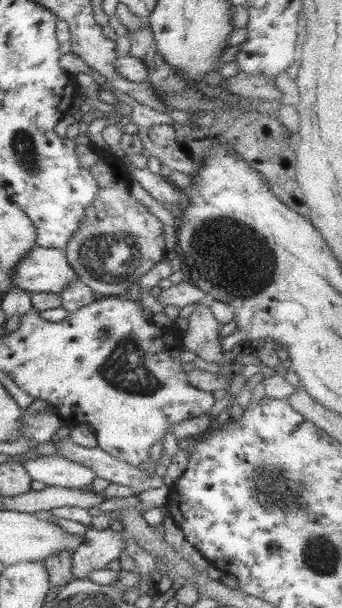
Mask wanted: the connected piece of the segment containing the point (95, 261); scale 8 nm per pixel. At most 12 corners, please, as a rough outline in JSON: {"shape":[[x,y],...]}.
{"shape":[[76,146],[98,182],[64,251],[99,298],[127,297],[168,251],[110,150]]}

